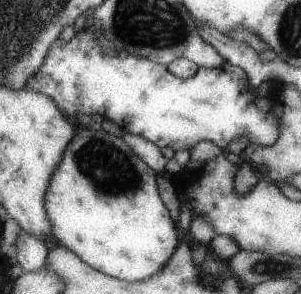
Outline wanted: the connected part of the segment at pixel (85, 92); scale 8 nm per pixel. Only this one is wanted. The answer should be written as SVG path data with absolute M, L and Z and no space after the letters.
M84 27L76 32L68 42L56 38L50 44L50 50L42 66L26 80L26 85L34 92L44 94L68 118L76 114L98 114L105 120L114 122L123 132L141 136L152 142L158 149L168 147L172 151L190 151L200 141L208 141L218 148L225 149L236 139L244 137L248 144L270 146L278 138L279 130L276 116L264 112L254 104L254 87L248 83L246 74L238 66L230 65L226 60L218 68L198 67L190 78L174 77L164 65L156 64L148 58L138 58L134 54L127 56L104 56L102 47L94 36L92 27Z

